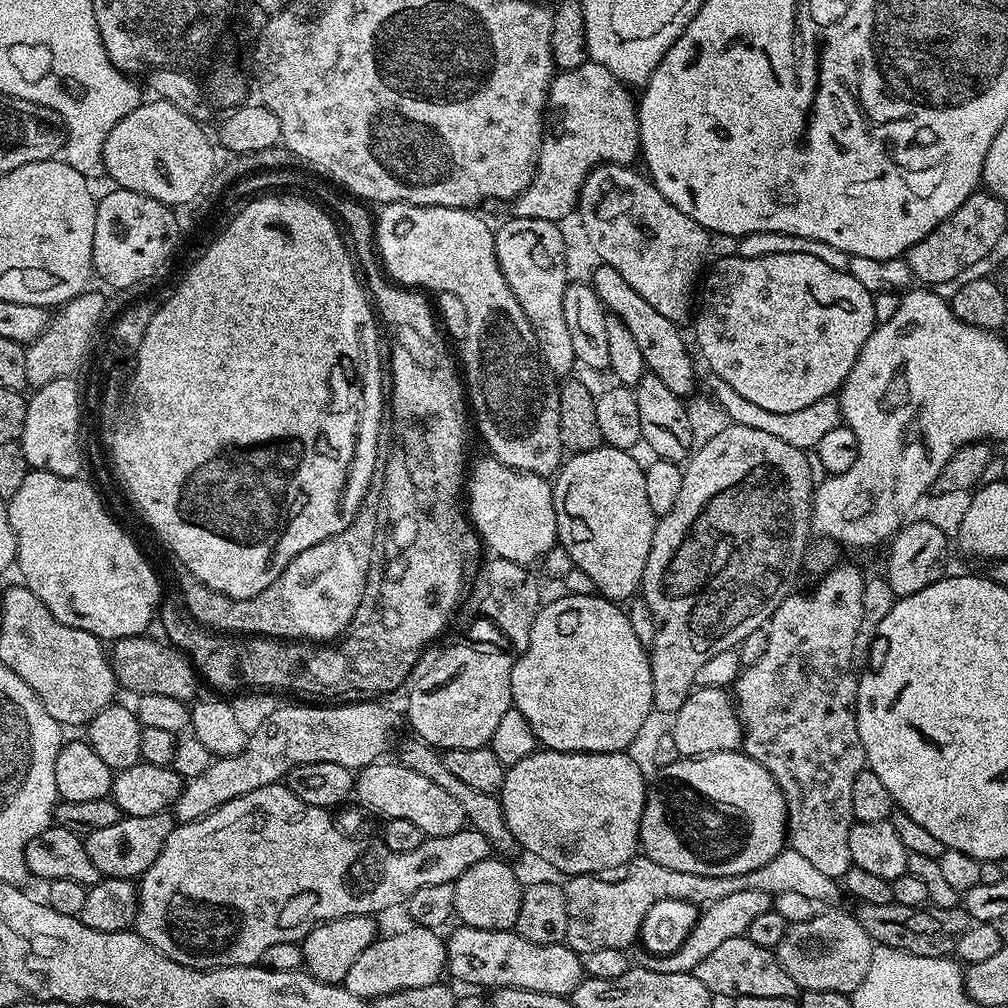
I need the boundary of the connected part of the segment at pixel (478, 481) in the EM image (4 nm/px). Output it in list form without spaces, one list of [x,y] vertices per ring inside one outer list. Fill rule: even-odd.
[[[484,454],[481,460],[471,461],[466,476],[466,515],[476,529],[483,547],[487,551],[489,548],[493,557],[501,556],[510,562],[532,566],[535,560],[543,561],[551,548],[558,544],[552,484],[545,477],[536,476],[532,472],[519,472],[517,468],[506,466],[491,454]]]

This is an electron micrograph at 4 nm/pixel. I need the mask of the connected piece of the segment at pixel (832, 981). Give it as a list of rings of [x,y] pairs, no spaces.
[[[820,910],[806,922],[789,924],[782,942],[774,950],[786,974],[794,978],[797,989],[851,994],[862,986],[862,978],[870,970],[872,939],[862,930],[855,915],[832,911],[836,910]]]

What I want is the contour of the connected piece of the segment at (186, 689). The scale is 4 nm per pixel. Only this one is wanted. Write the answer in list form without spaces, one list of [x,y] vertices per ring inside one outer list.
[[[148,634],[127,636],[111,645],[110,663],[117,685],[121,689],[129,688],[132,694],[166,694],[166,698],[195,701],[201,695],[202,681],[188,657],[167,643],[159,644],[150,637]]]

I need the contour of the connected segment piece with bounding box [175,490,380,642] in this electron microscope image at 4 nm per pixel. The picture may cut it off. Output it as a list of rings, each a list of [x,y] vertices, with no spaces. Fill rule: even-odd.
[[[372,490],[364,492],[362,496],[364,505],[360,509],[359,507],[355,509],[356,517],[353,520],[349,519],[338,534],[310,546],[310,550],[302,550],[302,554],[291,560],[286,570],[282,570],[282,574],[278,574],[278,578],[270,582],[270,586],[266,586],[266,590],[262,590],[260,594],[254,594],[252,598],[245,600],[235,600],[208,588],[197,576],[190,574],[190,570],[177,567],[175,571],[176,580],[180,583],[179,599],[183,600],[186,610],[190,610],[190,614],[197,622],[205,624],[213,632],[267,636],[299,642],[329,642],[337,639],[350,626],[359,604],[366,599],[367,592],[364,591],[368,588],[368,575],[372,572],[372,547],[376,544],[376,519],[380,516],[380,504],[372,492]]]

